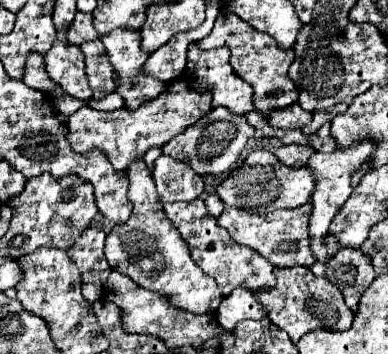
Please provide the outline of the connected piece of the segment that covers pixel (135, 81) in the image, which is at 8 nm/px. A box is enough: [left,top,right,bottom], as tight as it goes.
[103,28,167,110]

